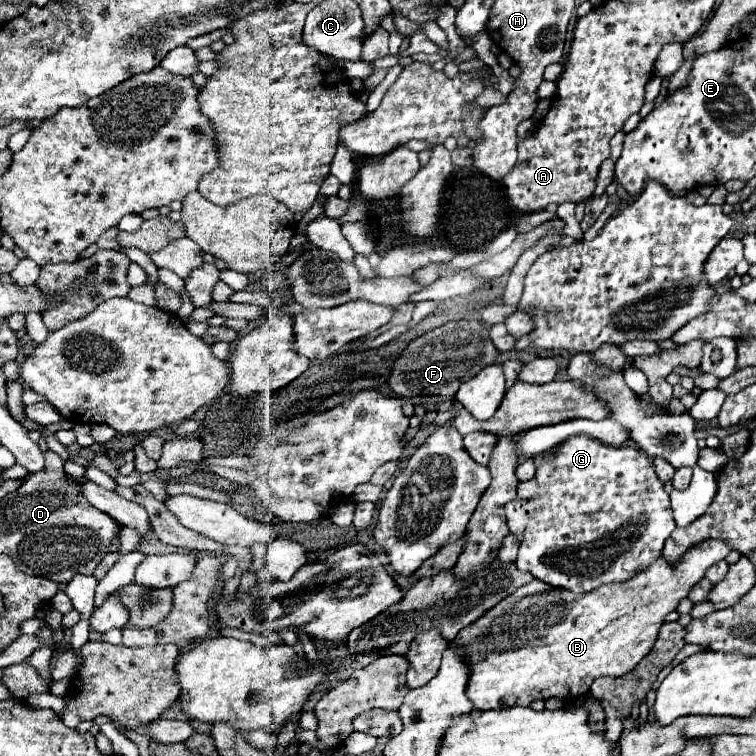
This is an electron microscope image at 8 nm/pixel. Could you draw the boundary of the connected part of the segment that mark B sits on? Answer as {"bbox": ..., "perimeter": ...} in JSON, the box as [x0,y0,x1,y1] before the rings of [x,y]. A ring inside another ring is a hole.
{"bbox":[450,539,730,709],"perimeter":[[[704,539],[702,543],[692,545],[676,563],[668,563],[664,555],[652,561],[650,567],[644,567],[634,573],[628,581],[608,583],[596,591],[586,595],[574,595],[568,589],[556,589],[542,599],[528,599],[522,607],[526,607],[524,615],[518,611],[510,611],[514,605],[522,603],[518,597],[506,597],[496,607],[486,611],[472,625],[464,627],[454,641],[450,641],[450,649],[466,659],[466,667],[470,671],[466,697],[472,701],[474,709],[504,709],[514,705],[530,705],[534,701],[546,701],[556,697],[560,701],[578,699],[588,695],[590,685],[598,677],[622,677],[636,667],[636,663],[652,649],[658,639],[658,631],[664,625],[664,617],[678,607],[682,599],[688,597],[690,589],[704,579],[704,573],[714,563],[722,561],[730,553],[730,547],[722,539]]]}

